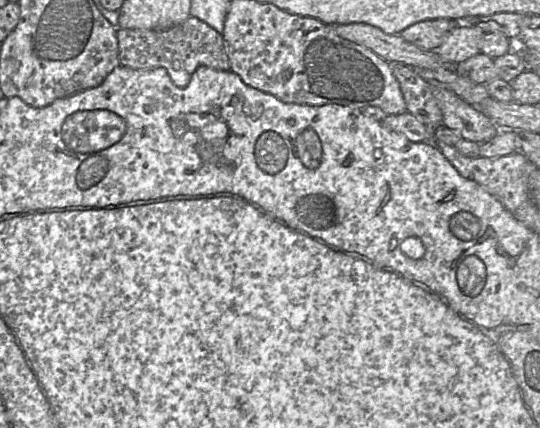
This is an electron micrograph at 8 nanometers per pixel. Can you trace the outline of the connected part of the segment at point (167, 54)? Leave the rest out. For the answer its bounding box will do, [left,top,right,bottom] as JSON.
[117,16,230,87]

